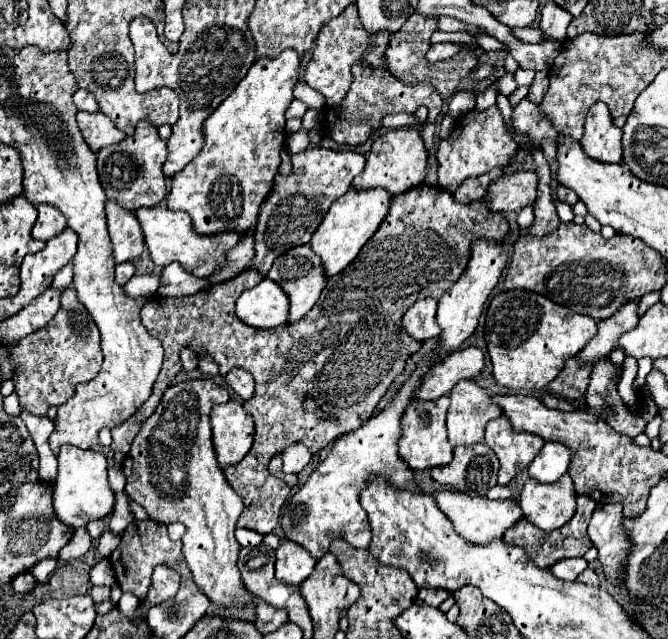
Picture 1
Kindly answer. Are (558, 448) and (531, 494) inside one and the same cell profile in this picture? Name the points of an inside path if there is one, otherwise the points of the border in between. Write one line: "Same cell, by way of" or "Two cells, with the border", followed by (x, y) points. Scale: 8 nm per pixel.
Two cells, with the border (530, 478), (535, 479), (537, 482), (543, 484), (556, 483), (556, 481), (560, 479), (562, 475), (565, 475), (567, 472), (570, 472)

